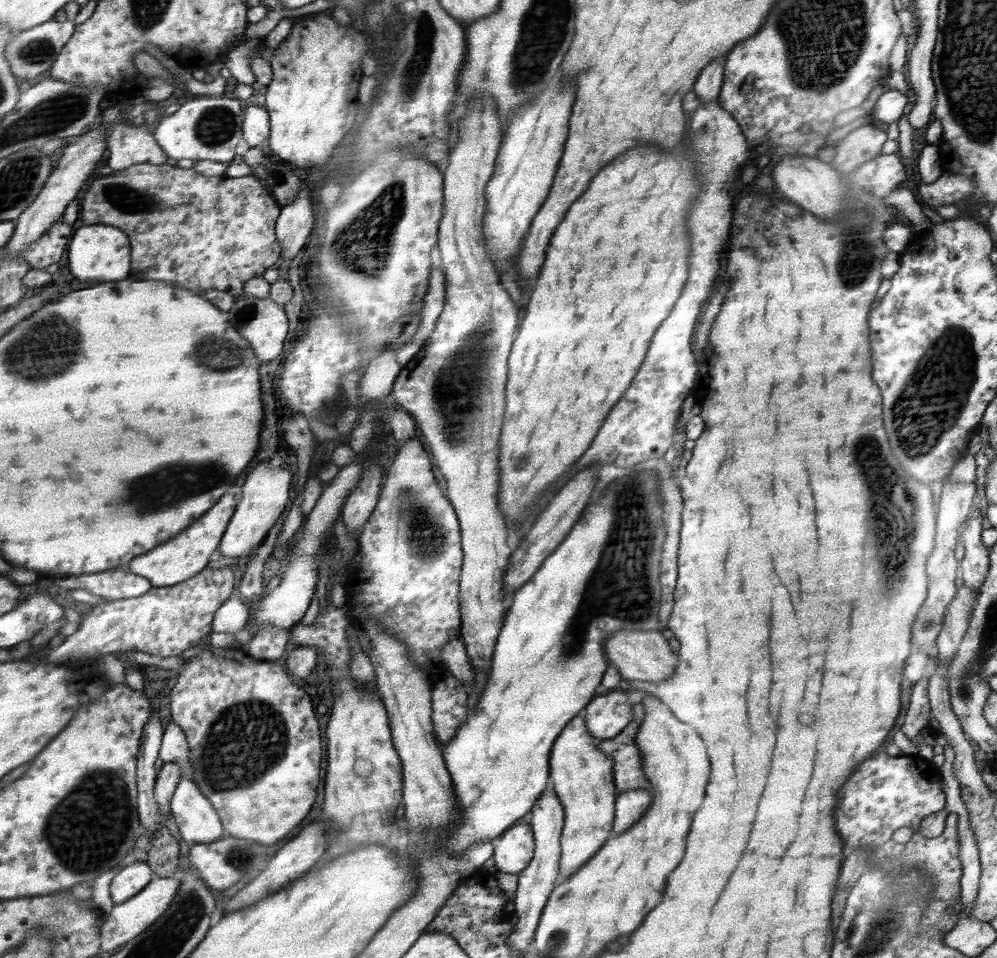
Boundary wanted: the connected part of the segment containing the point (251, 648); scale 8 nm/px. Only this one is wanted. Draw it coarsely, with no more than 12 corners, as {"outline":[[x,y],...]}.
{"outline":[[267,624],[242,649],[260,661],[282,660],[286,628]]}

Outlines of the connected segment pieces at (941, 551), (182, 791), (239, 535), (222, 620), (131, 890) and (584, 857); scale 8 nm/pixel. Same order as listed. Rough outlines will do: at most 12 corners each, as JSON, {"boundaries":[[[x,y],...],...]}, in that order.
{"boundaries":[[[946,478],[936,502],[927,597],[911,644],[930,655],[957,593],[957,530],[974,508],[975,483]],[[185,773],[170,808],[182,842],[226,835],[218,811]],[[254,468],[219,546],[250,556],[290,500],[288,468]],[[224,601],[214,616],[213,631],[234,633],[250,628],[248,603]],[[131,859],[113,878],[115,905],[154,880],[147,862]],[[583,716],[551,752],[562,884],[610,839],[613,760]]]}

